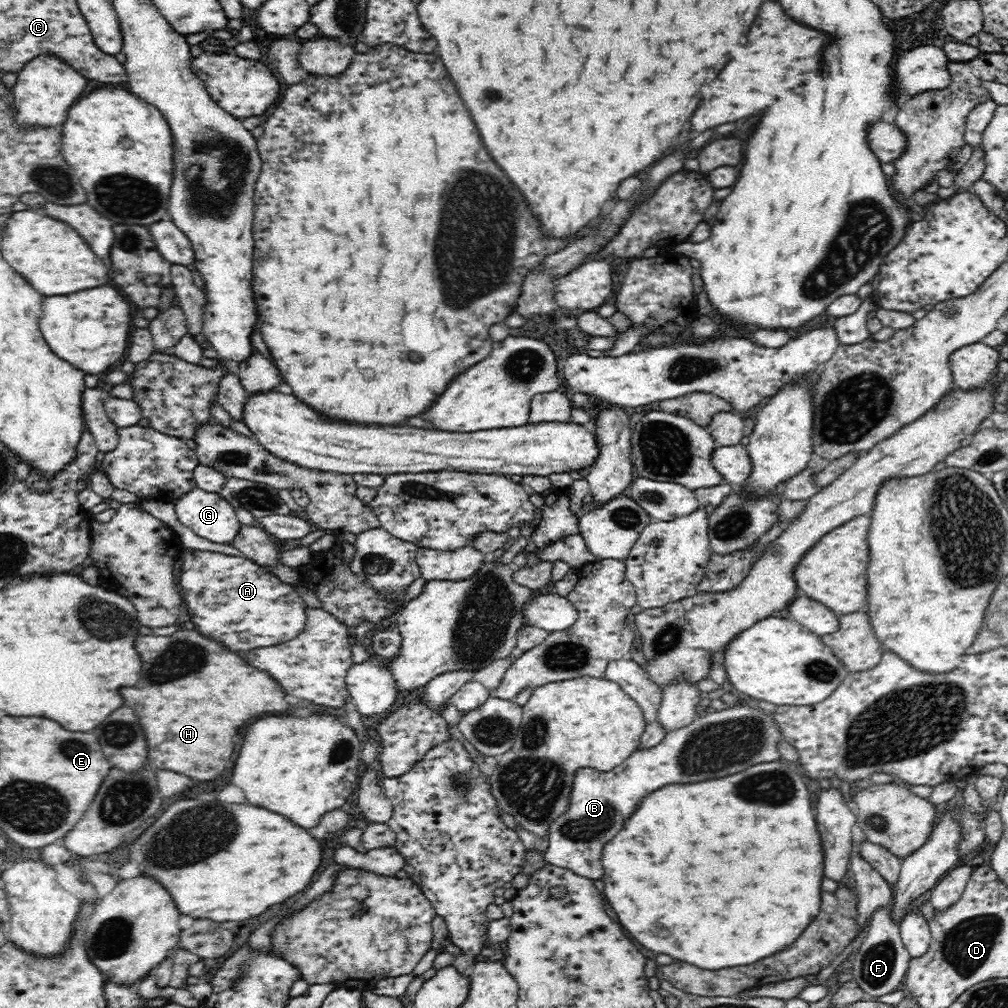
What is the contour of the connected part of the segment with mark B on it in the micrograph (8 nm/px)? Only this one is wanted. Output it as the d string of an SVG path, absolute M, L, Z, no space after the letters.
M744 702L732 706L716 705L708 714L701 712L688 726L668 733L655 747L634 752L625 762L615 766L612 770L602 772L592 768L580 768L574 778L574 790L570 796L568 810L551 822L547 836L549 846L543 852L542 857L546 864L572 870L578 876L591 881L600 880L604 876L604 868L600 862L602 848L606 842L610 842L618 834L618 830L624 828L626 820L630 818L630 812L634 810L640 798L648 796L656 788L670 784L670 782L682 782L682 784L702 782L702 780L730 776L757 764L780 761L778 744L782 740L784 738L780 727L773 719L772 712L752 707Z

